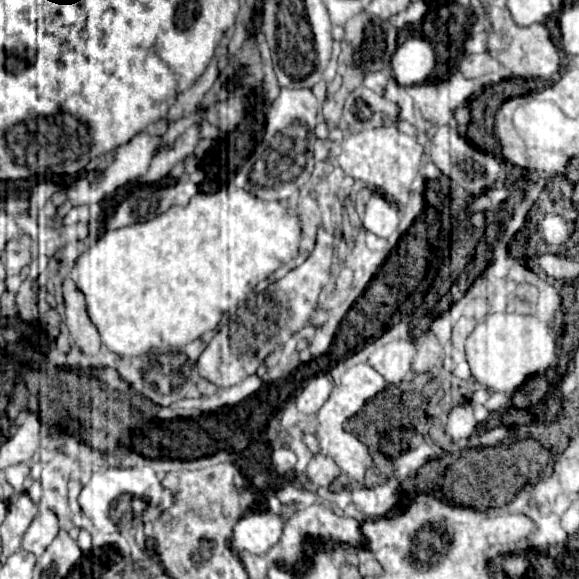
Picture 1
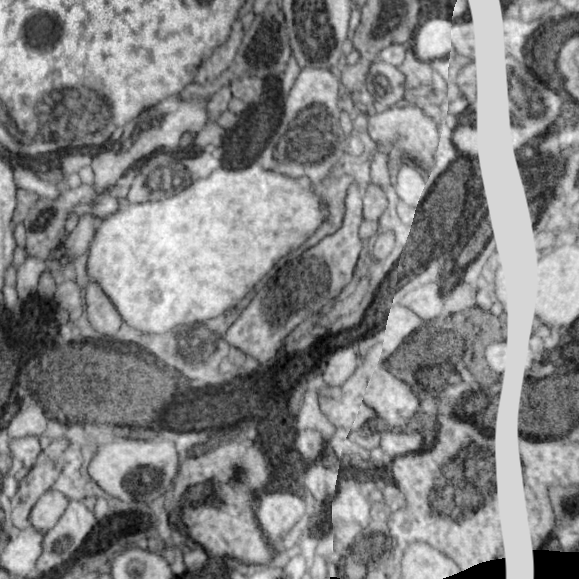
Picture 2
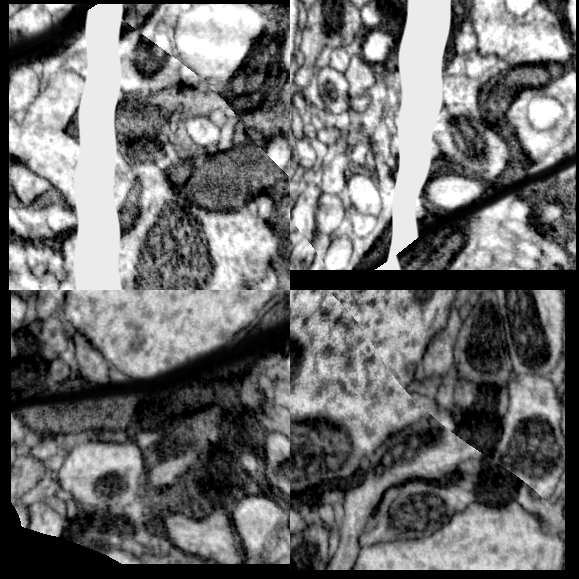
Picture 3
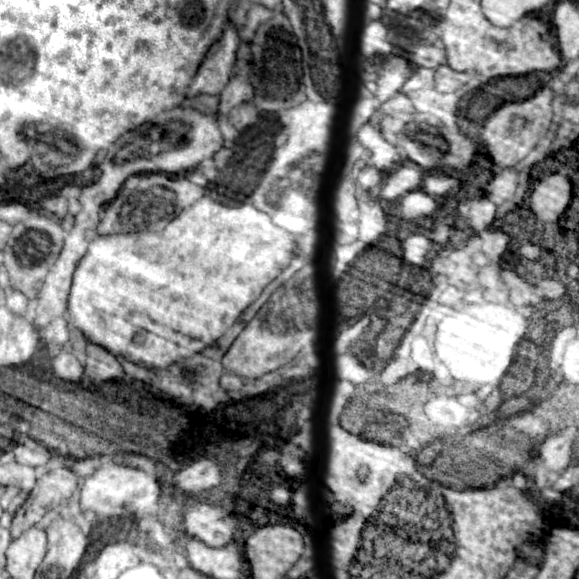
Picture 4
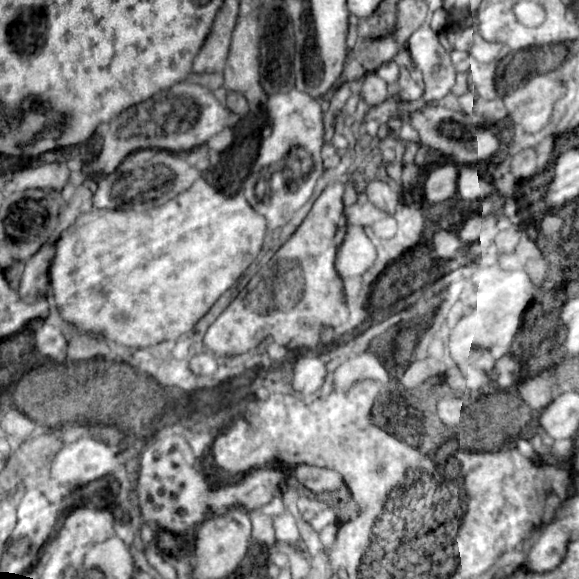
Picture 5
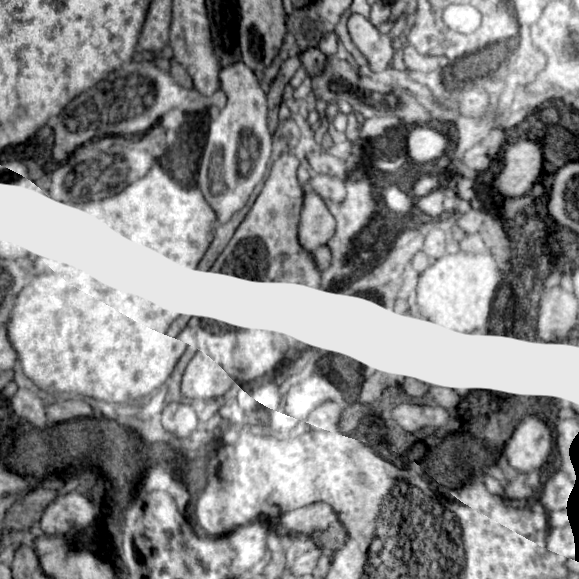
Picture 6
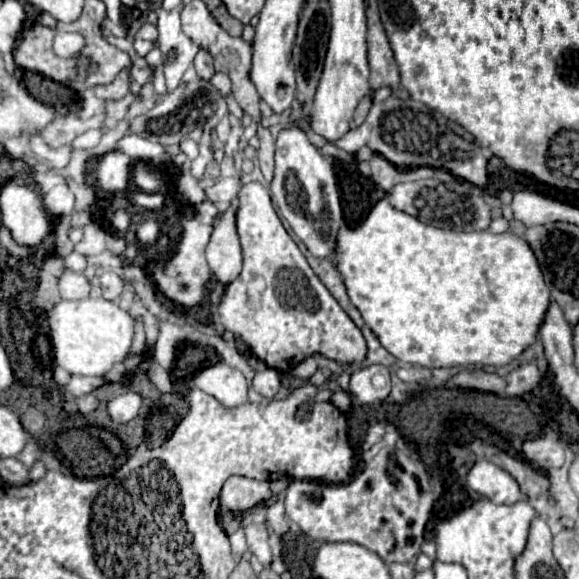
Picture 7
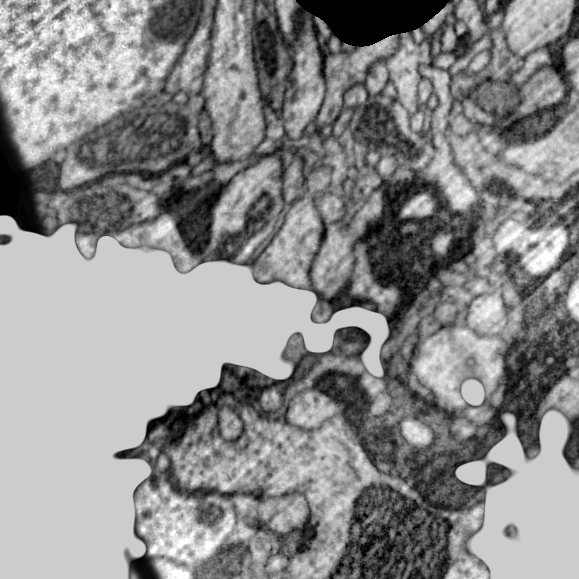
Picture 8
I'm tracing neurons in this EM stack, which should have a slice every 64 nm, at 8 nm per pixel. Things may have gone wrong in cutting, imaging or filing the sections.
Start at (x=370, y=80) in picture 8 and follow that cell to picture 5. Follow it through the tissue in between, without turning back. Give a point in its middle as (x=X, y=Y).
(x=389, y=72)

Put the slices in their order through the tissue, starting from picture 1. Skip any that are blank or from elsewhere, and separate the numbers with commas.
1, 2, 3, 4, 5, 6, 7, 8

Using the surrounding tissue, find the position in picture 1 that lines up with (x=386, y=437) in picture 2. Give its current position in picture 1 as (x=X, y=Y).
(x=354, y=499)

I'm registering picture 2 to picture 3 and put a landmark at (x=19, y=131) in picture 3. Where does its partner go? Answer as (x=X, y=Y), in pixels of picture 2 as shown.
(x=338, y=403)

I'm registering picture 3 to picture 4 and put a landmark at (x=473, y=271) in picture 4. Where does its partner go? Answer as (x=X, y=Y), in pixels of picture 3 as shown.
(x=500, y=231)

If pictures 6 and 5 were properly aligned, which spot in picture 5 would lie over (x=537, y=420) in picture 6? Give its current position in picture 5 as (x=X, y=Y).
(x=576, y=388)

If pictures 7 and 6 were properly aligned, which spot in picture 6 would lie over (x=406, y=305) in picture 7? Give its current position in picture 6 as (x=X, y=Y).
(x=143, y=335)

